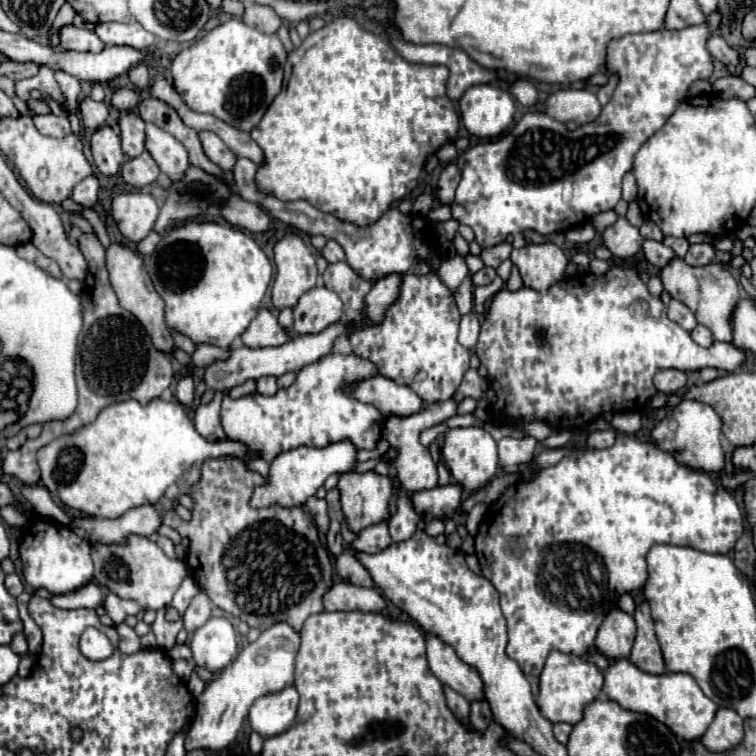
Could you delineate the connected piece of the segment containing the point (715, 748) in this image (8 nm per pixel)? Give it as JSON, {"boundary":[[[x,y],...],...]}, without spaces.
{"boundary":[[[721,708],[715,714],[707,732],[703,734],[701,744],[709,752],[725,752],[741,744],[741,736],[743,736],[743,718],[731,708]]]}

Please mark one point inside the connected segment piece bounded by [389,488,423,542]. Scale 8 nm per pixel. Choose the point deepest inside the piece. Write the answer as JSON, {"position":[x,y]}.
{"position":[403,523]}

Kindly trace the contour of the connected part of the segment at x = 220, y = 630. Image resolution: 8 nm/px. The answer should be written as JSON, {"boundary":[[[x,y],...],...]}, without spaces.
{"boundary":[[[209,618],[191,636],[189,648],[193,650],[193,660],[197,666],[209,672],[221,672],[237,656],[237,634],[227,618]]]}

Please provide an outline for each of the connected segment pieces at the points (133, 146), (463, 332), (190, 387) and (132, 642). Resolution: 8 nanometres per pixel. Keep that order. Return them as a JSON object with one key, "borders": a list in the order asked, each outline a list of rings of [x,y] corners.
{"borders":[[[[125,112],[119,118],[119,128],[123,152],[129,158],[137,158],[145,150],[145,122],[137,114]]],[[[467,314],[461,318],[461,330],[459,330],[459,344],[463,344],[469,350],[475,350],[479,338],[479,320],[475,314]]],[[[185,375],[177,384],[176,398],[183,405],[190,405],[195,396],[195,387],[192,376]]],[[[125,622],[117,626],[117,632],[119,632],[119,650],[123,654],[133,654],[133,652],[139,652],[141,646],[139,646],[139,636],[135,634],[133,628],[129,628]]]]}

